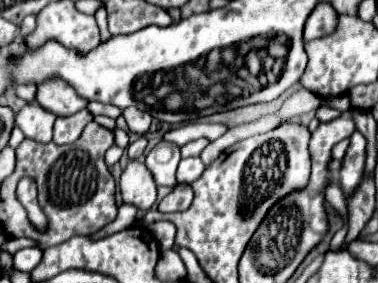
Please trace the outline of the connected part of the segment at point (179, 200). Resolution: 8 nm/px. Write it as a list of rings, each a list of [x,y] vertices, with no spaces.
[[[176,185],[160,203],[158,211],[170,213],[170,211],[186,211],[192,205],[192,187],[190,185]]]

